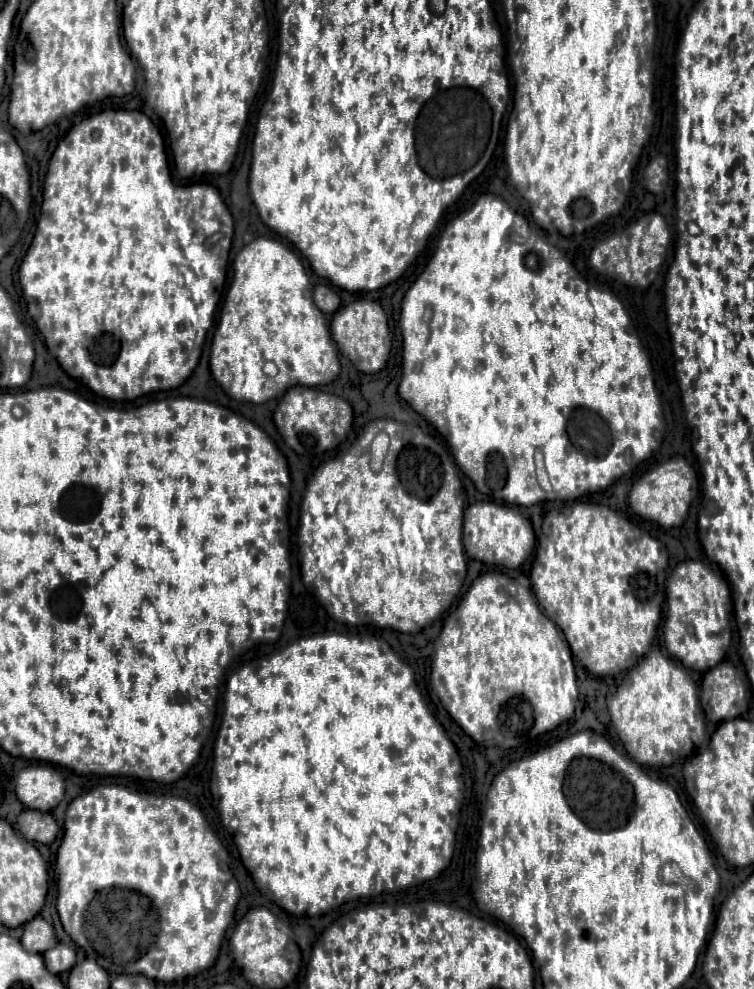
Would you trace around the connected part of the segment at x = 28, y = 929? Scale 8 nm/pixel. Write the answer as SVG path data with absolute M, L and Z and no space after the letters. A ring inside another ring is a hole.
M36 916L34 920L26 922L24 924L24 936L22 936L22 946L28 950L28 952L46 952L50 950L52 946L56 946L58 940L56 940L56 934L54 934L54 928L42 918L42 916Z

